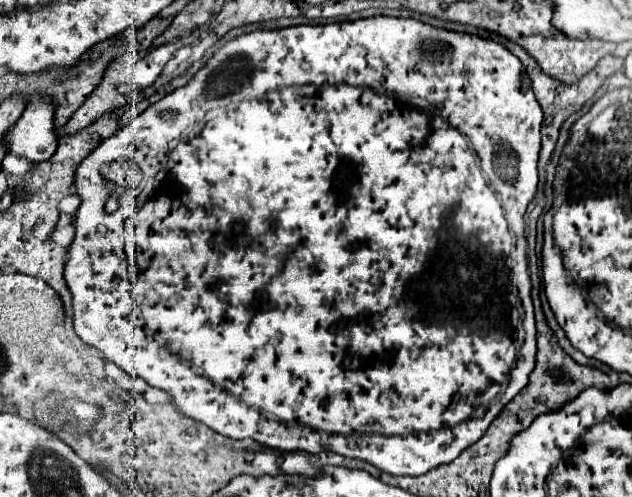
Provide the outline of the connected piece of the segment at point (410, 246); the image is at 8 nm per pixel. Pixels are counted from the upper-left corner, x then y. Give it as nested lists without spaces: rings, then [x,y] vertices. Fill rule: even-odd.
[[[373,16],[323,26],[301,24],[283,30],[259,28],[241,34],[221,46],[183,88],[177,88],[151,104],[129,126],[117,130],[111,138],[105,138],[77,166],[75,190],[81,198],[81,206],[73,220],[75,238],[67,250],[65,262],[65,282],[73,296],[75,332],[85,344],[101,350],[105,360],[115,362],[131,376],[143,378],[149,386],[171,394],[173,404],[185,416],[203,422],[223,436],[235,440],[253,438],[263,446],[285,452],[303,450],[319,454],[323,450],[333,450],[347,458],[365,460],[393,476],[427,474],[441,464],[453,462],[467,446],[477,442],[499,416],[501,408],[527,386],[529,374],[535,368],[537,329],[525,258],[523,214],[529,200],[535,196],[539,182],[537,160],[541,148],[541,122],[543,112],[535,100],[523,64],[503,44],[477,34],[433,28],[421,20],[391,16]],[[119,158],[141,162],[143,168],[155,168],[155,174],[147,176],[153,178],[151,186],[141,192],[139,202],[133,203],[137,204],[137,214],[136,211],[123,214],[123,210],[107,214],[103,208],[109,188],[107,180],[99,174],[99,168],[101,164]],[[167,158],[171,158],[171,174],[183,178],[183,188],[179,184],[169,184],[171,178],[163,164]],[[171,190],[184,190],[184,195],[169,196]],[[137,304],[149,334],[147,330],[143,332],[143,320],[135,314]],[[311,430],[343,436],[321,436],[311,434]]]

